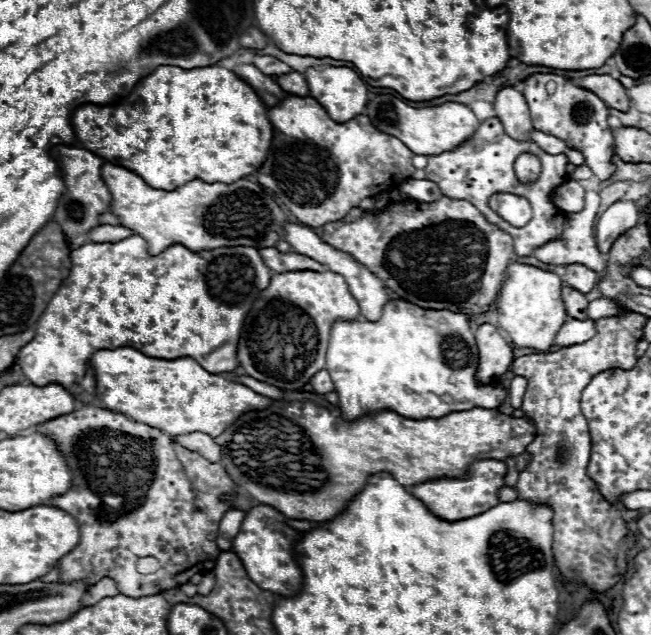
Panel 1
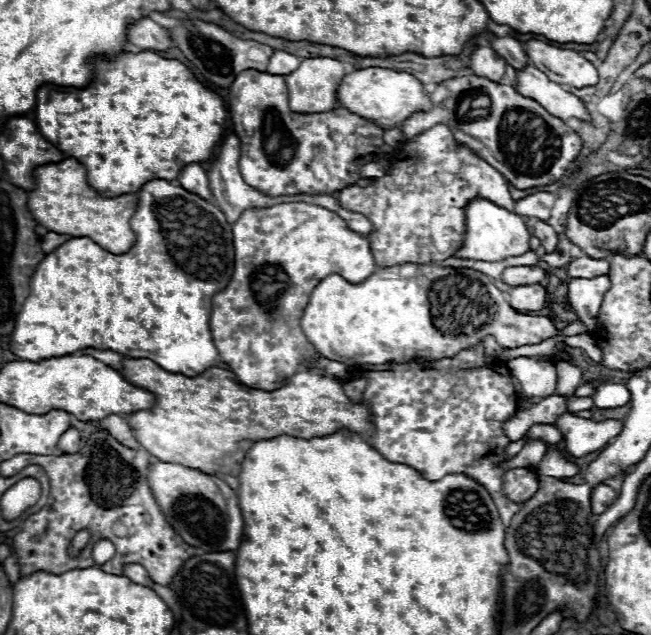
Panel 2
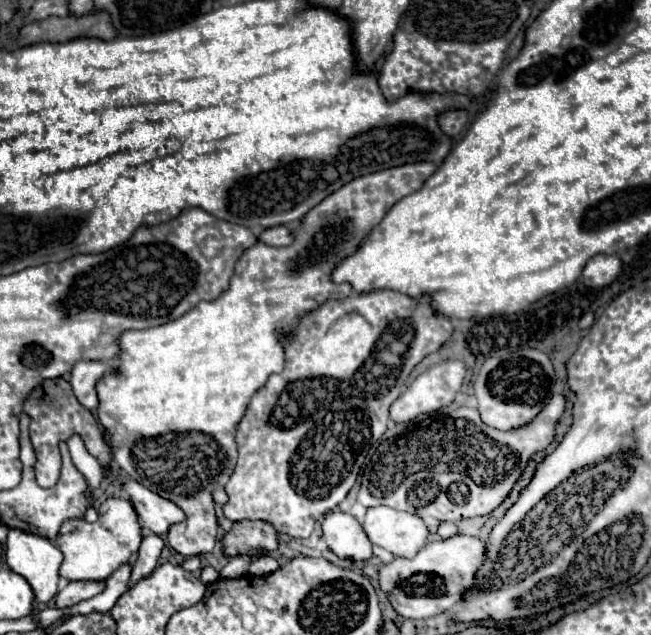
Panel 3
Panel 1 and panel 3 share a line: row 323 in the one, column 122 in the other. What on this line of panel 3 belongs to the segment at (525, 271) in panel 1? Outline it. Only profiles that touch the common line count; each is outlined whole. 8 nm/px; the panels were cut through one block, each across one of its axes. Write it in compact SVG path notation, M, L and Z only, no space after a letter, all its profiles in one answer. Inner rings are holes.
M108 498L98 508L96 522L88 524L86 520L74 520L66 522L60 528L60 538L56 540L56 546L64 554L60 576L68 580L106 580L122 564L126 564L132 554L138 552L140 542L142 542L142 526L132 500Z

